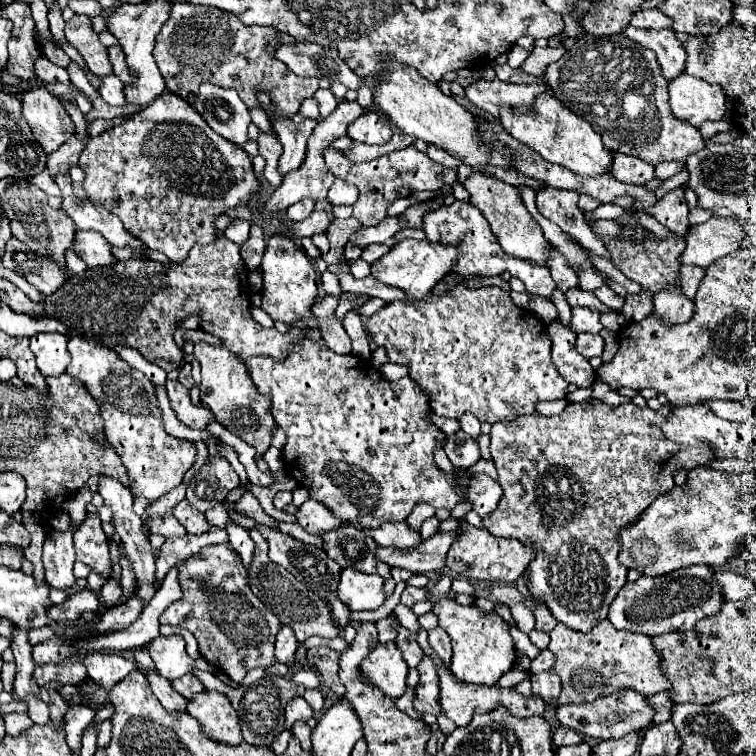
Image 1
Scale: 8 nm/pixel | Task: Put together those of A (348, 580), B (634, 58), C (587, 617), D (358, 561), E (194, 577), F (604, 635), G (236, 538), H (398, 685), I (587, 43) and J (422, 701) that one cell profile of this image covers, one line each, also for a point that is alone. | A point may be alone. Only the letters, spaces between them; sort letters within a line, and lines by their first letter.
A
B I
C
D
E
F
G
H
J

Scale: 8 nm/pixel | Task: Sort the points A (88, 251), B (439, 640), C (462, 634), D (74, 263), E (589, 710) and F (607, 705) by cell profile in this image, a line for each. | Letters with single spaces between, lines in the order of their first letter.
A
B
C
D
E F

